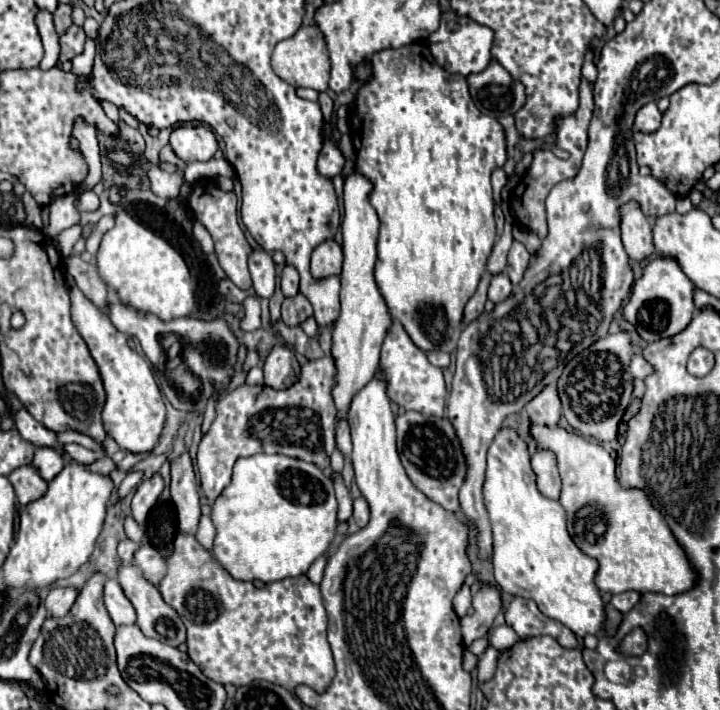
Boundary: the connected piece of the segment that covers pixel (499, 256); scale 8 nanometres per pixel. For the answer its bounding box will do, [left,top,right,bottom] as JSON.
[488,224,512,274]

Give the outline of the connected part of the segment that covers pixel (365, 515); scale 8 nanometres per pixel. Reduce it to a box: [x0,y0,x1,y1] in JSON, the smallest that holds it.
[354,496,370,528]

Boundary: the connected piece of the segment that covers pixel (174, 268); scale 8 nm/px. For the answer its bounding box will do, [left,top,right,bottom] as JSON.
[96,210,196,322]

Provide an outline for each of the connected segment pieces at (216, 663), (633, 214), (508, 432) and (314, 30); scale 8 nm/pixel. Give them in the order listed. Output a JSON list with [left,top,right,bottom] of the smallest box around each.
[[160,532,334,694],[620,200,654,262],[484,426,604,638],[272,26,330,92]]

